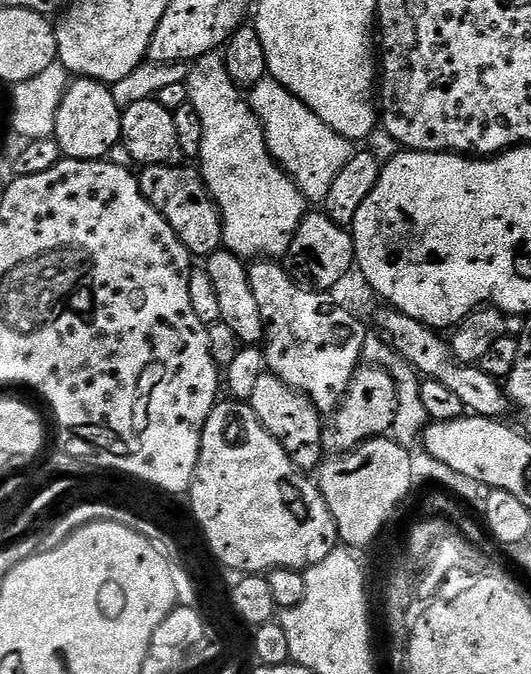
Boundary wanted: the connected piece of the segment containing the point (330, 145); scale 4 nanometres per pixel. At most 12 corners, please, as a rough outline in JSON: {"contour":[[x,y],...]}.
{"contour":[[271,78],[246,99],[270,154],[322,202],[354,151]]}

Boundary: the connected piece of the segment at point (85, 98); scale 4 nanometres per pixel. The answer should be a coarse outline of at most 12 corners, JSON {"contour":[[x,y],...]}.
{"contour":[[76,78],[54,141],[70,160],[120,144],[121,108],[107,83]]}

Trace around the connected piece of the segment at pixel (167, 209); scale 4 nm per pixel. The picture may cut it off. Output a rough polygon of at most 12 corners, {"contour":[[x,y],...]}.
{"contour":[[150,164],[144,197],[196,258],[222,248],[224,223],[199,167]]}

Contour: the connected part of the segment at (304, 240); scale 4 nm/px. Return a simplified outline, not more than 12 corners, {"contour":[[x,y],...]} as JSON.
{"contour":[[309,211],[286,268],[313,290],[353,271],[352,233]]}

